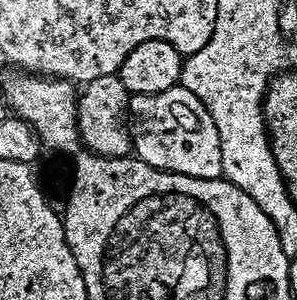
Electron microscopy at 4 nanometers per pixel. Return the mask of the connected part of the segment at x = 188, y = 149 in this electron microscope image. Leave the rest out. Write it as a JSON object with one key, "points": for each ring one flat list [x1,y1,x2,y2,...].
{"points":[[177,85,156,94,133,94,129,98,129,125,134,157,158,170,194,178,217,178,223,173,221,140,213,116,193,96]]}

